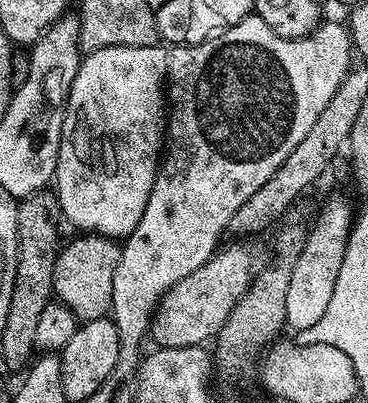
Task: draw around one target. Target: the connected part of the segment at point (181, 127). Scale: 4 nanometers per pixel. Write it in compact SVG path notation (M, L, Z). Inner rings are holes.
M257 16L244 17L235 26L230 26L213 36L207 36L202 42L178 44L169 51L166 60L168 145L165 147L158 175L154 177L152 192L148 196L148 204L144 208L144 216L140 216L140 224L136 224L134 231L121 243L122 255L116 264L116 272L112 280L110 314L116 324L116 332L120 336L120 344L122 345L118 353L117 373L119 375L133 375L137 371L140 363L138 345L148 338L150 320L154 317L154 311L158 309L158 301L176 283L184 280L184 276L196 272L196 268L200 268L200 264L204 264L214 255L220 246L218 240L227 231L226 225L232 212L236 212L236 208L240 208L240 204L244 204L244 200L248 200L248 196L252 196L252 192L256 192L256 188L260 188L260 184L268 184L268 176L272 176L272 172L276 172L276 168L280 168L280 164L284 164L284 160L288 160L288 152L292 152L292 148L296 148L296 144L300 144L300 140L304 140L308 128L312 128L316 116L320 116L320 112L324 112L324 104L328 104L328 100L332 100L332 92L336 92L336 88L344 80L347 70L351 69L350 54L352 55L350 31L343 23L341 26L338 22L323 21L307 38L285 38L284 36L276 36L276 32L272 32L272 28L268 28L268 24L264 24L264 20L260 20Z

